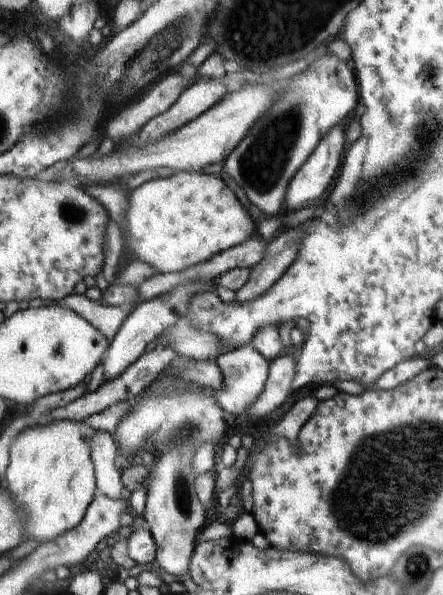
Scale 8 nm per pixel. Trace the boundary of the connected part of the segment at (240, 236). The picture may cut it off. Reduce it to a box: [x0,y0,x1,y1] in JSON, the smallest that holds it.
[126,172,254,273]

